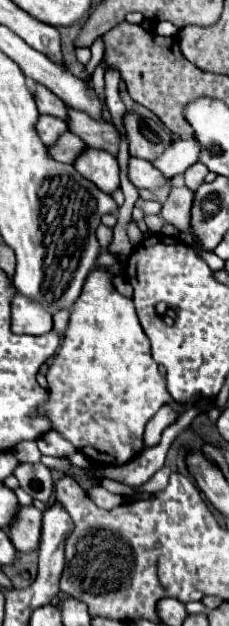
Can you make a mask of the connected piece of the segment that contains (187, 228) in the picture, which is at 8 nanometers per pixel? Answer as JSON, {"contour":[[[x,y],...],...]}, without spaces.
{"contour":[[[173,186],[169,198],[163,204],[163,210],[157,215],[147,215],[144,220],[147,226],[155,226],[159,233],[165,223],[175,226],[179,232],[191,234],[191,206],[193,206],[193,190],[187,186]]]}

